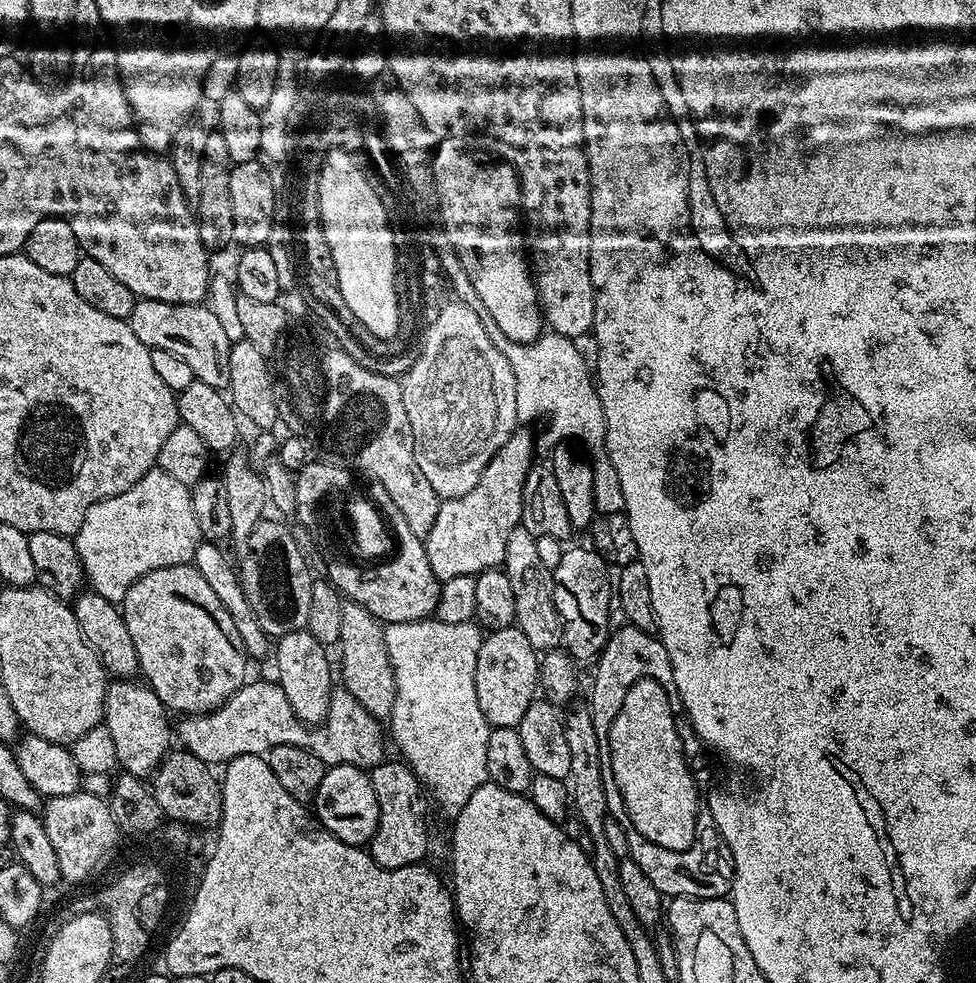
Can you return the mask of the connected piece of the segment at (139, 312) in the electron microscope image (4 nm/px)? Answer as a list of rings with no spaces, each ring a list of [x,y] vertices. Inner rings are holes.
[[[137,299],[134,310],[128,315],[130,330],[148,349],[170,350],[170,354],[178,354],[182,362],[190,365],[197,380],[206,382],[206,386],[227,389],[230,382],[230,350],[233,337],[228,337],[228,328],[220,321],[216,312],[207,308],[207,303],[175,304],[174,302],[158,302],[157,300]]]

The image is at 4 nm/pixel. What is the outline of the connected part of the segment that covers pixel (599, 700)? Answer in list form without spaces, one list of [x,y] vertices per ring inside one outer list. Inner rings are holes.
[[[630,623],[615,629],[609,635],[604,651],[595,661],[596,681],[592,684],[590,704],[621,704],[625,688],[636,676],[659,676],[667,684],[667,691],[675,704],[680,704],[680,695],[674,686],[674,670],[670,662],[670,654],[666,654],[666,646],[660,641],[659,635],[638,630]]]

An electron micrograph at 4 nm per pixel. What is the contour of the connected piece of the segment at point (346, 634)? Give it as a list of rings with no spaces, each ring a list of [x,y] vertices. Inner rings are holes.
[[[345,602],[342,606],[342,634],[340,635],[338,651],[340,651],[338,676],[339,679],[340,676],[344,679],[341,680],[342,687],[350,694],[354,694],[354,698],[358,698],[358,702],[362,702],[362,706],[366,706],[370,710],[370,714],[374,714],[378,718],[391,717],[394,698],[396,697],[396,683],[394,682],[394,670],[390,666],[390,658],[386,654],[384,628],[381,621],[373,618],[362,606]]]

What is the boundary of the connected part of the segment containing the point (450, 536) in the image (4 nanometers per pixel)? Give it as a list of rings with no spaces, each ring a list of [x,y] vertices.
[[[513,432],[502,450],[490,458],[486,470],[482,470],[482,478],[478,478],[478,486],[474,486],[470,494],[462,494],[441,503],[430,532],[423,539],[424,549],[430,558],[430,570],[434,570],[441,582],[458,578],[458,574],[476,576],[503,565],[510,530],[521,527],[524,483],[534,463],[532,440],[534,444],[534,436],[528,432]]]

